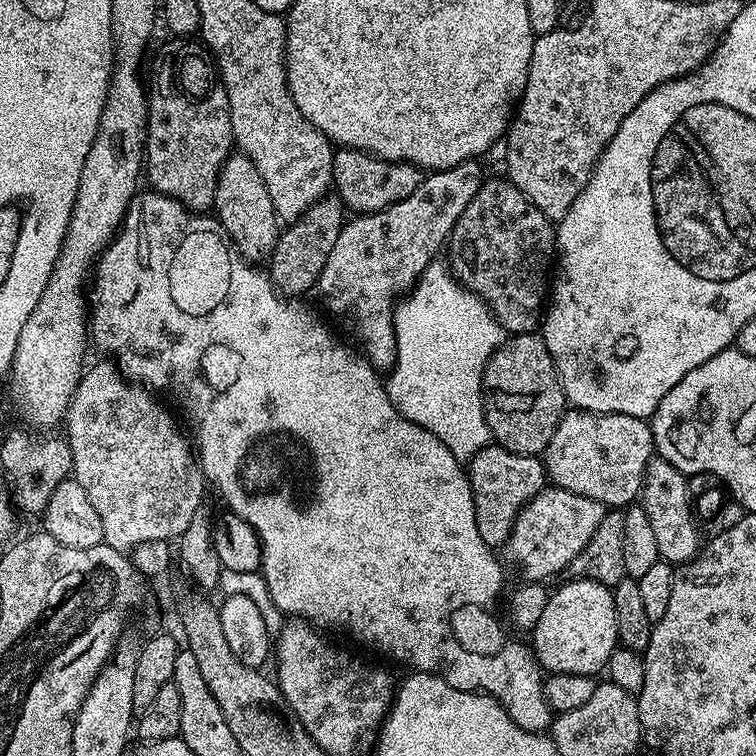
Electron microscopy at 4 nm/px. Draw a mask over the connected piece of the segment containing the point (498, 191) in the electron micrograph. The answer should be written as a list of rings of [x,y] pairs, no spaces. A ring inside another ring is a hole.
[[[485,179],[458,218],[447,252],[452,275],[484,300],[505,333],[536,332],[541,327],[556,256],[556,228],[511,180]]]

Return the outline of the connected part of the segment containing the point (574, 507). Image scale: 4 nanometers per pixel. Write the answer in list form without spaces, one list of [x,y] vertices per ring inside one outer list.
[[[545,486],[518,514],[508,536],[508,556],[520,567],[525,581],[547,581],[547,576],[556,576],[563,568],[565,571],[572,565],[590,538],[594,538],[605,511],[605,505],[594,502],[594,498],[555,486]]]

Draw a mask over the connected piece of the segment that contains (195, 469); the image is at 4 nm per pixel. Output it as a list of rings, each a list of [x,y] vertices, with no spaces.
[[[104,363],[108,364],[96,364],[93,368],[91,365],[84,375],[80,377],[80,381],[74,390],[72,401],[68,407],[66,417],[68,432],[66,431],[66,439],[72,454],[72,476],[80,483],[82,490],[86,490],[86,494],[90,497],[90,503],[94,506],[94,510],[98,510],[98,518],[102,518],[104,543],[110,545],[111,548],[132,550],[135,549],[137,544],[141,544],[142,542],[154,542],[155,540],[175,541],[184,533],[186,526],[190,526],[190,518],[194,518],[196,511],[202,507],[203,500],[200,499],[204,496],[204,488],[206,489],[204,471],[200,468],[199,459],[193,445],[190,443],[189,437],[187,440],[180,433],[180,428],[176,425],[175,418],[156,401],[159,399],[149,389],[125,378],[115,363]]]

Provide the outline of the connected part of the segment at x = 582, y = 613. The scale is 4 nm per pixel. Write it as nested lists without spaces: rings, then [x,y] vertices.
[[[568,578],[556,593],[549,595],[537,626],[530,633],[530,647],[541,669],[549,673],[603,673],[610,654],[618,647],[611,587],[593,580]]]

